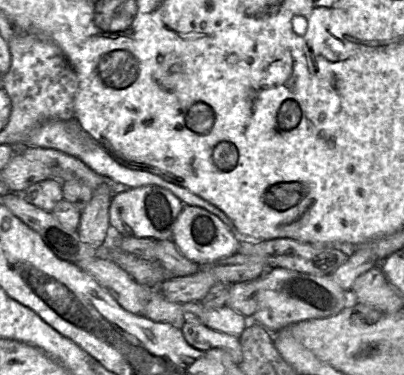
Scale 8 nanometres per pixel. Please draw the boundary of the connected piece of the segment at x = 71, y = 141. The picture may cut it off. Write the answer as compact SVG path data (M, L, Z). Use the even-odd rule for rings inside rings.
M72 119L69 121L46 121L42 123L38 128L36 128L29 136L28 141L22 145L23 147L41 147L41 148L50 148L61 151L65 154L73 156L83 162L86 166L92 169L99 175L106 176L117 183L125 184L129 188L140 187L145 185L158 185L163 188L168 189L174 195L176 195L184 205L195 205L202 207L209 212L213 213L217 217L219 217L223 223L227 223L232 232L235 234L236 239L239 242L242 241L254 241L251 240L250 237L243 235L238 231L233 221L217 206L203 199L202 197L194 194L188 189L179 186L171 181L168 181L162 178L159 175L153 174L149 171L141 170L138 168L130 168L124 166L113 159L101 146L100 144L92 140L84 140L80 134L83 129L79 125L76 119Z

